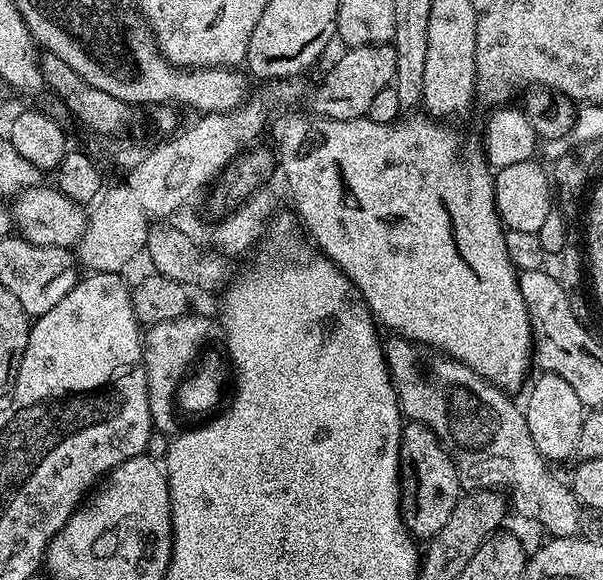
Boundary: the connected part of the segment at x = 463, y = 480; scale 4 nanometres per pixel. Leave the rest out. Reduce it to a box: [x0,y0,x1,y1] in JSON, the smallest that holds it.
[383,335,585,538]

